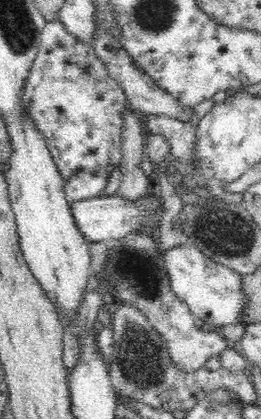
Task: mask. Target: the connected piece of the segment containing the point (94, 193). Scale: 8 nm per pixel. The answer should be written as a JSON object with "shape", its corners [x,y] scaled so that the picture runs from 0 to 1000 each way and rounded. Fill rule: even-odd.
{"shape":[[[234,50],[176,53],[153,88],[146,131],[84,210],[80,239],[103,279],[169,325],[184,360],[249,437],[245,461],[264,482],[410,468],[398,461],[418,418],[467,379],[471,267],[487,255],[471,208],[418,179],[352,107],[257,79]]]}

